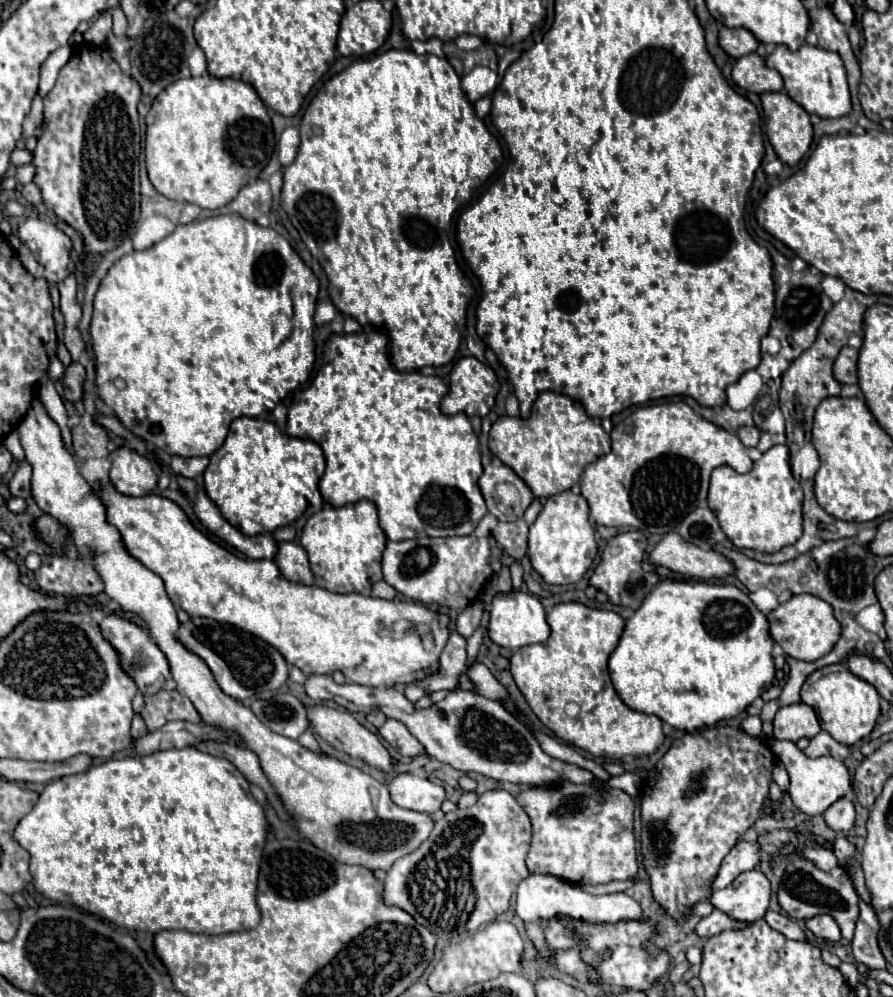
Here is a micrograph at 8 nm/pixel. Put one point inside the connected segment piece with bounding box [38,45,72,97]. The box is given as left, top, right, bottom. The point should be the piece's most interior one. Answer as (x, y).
(51, 67)

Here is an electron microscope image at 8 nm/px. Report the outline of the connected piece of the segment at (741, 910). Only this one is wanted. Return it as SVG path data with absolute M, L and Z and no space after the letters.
M760 869L740 873L728 887L714 891L710 903L730 919L752 923L764 917L770 903L770 881Z

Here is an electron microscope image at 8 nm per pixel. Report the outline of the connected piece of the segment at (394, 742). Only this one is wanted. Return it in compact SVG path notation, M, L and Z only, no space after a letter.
M386 719L386 723L380 727L380 735L404 757L416 757L424 753L424 745L408 731L408 727L404 727L404 723L396 719Z

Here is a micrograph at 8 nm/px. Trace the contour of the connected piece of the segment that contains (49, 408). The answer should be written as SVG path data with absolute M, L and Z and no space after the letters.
M44 375L44 377L40 379L38 399L42 401L46 413L58 423L58 427L60 427L60 431L62 431L62 437L64 437L64 443L66 443L66 447L72 451L72 433L70 433L70 427L68 427L68 415L66 415L66 409L64 409L62 397L60 397L58 391L54 389L54 383L50 381L48 375Z

